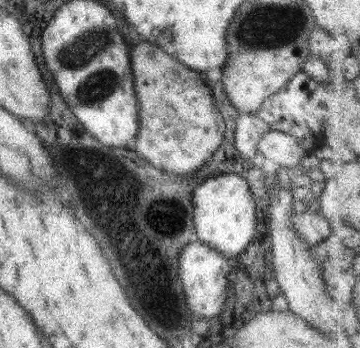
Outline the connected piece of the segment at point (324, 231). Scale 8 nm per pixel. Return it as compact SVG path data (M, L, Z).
M316 208L290 216L290 225L309 247L323 242L330 235L330 226Z

